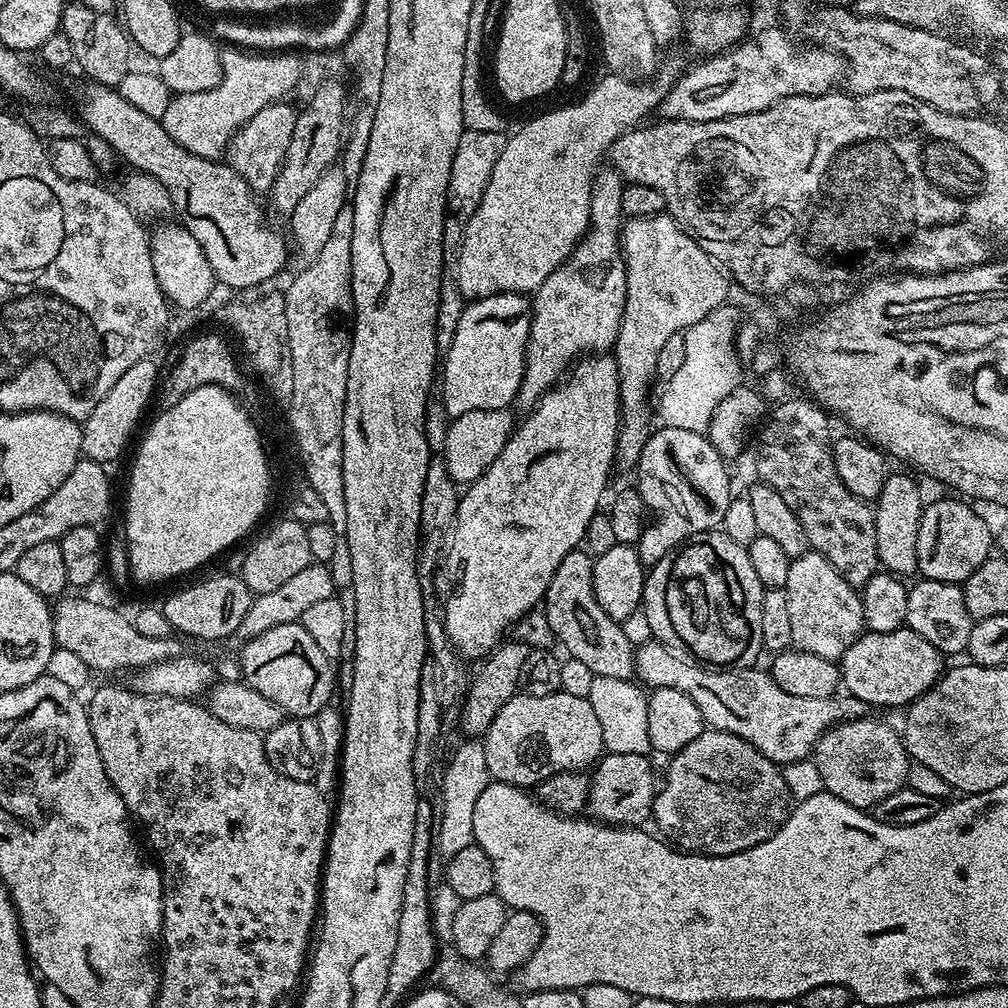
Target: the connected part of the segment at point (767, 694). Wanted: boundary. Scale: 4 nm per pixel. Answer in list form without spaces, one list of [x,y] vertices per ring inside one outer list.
[[[648,638],[648,641],[641,647],[639,645],[635,651],[634,676],[641,685],[652,690],[658,688],[682,690],[682,694],[686,694],[686,698],[690,698],[694,706],[702,710],[702,718],[709,729],[729,732],[744,739],[754,750],[760,751],[770,762],[779,766],[809,759],[824,731],[833,724],[841,724],[844,720],[859,720],[866,712],[866,705],[854,696],[837,694],[826,698],[800,698],[798,694],[786,694],[786,690],[782,690],[782,686],[778,686],[778,682],[774,682],[767,671],[759,672],[759,667],[717,670],[715,667],[705,666],[689,652],[668,648],[655,638]]]

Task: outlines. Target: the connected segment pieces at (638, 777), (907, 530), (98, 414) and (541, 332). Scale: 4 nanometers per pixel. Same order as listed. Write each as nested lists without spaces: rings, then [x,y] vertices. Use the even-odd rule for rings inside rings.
[[[608,752],[601,755],[588,785],[586,812],[601,824],[618,828],[640,828],[649,823],[652,804],[655,802],[658,784],[652,781],[652,764],[644,754]]]
[[[889,475],[882,494],[874,501],[876,537],[880,568],[901,578],[915,577],[918,572],[918,526],[926,507],[920,488],[908,476]]]
[[[149,358],[134,362],[134,366],[130,366],[130,370],[126,370],[126,374],[118,378],[118,382],[114,382],[113,388],[106,393],[106,398],[102,398],[102,402],[98,402],[98,406],[94,406],[91,414],[82,421],[80,451],[83,459],[108,466],[111,465],[111,460],[118,459],[127,450],[148,403],[154,400],[158,392],[162,372],[156,369],[154,361],[155,359]]]
[[[599,171],[592,181],[590,222],[584,237],[531,297],[532,321],[524,355],[524,377],[514,401],[515,407],[523,410],[535,408],[551,388],[561,383],[563,376],[560,375],[577,363],[576,356],[604,354],[616,347],[626,306],[628,273],[622,251],[622,225],[626,219],[622,194],[626,181],[619,172],[607,171]]]

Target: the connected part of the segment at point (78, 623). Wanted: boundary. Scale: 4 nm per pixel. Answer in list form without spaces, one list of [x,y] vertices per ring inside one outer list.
[[[80,594],[72,595],[74,596],[69,600],[61,599],[61,604],[52,608],[54,638],[59,647],[72,651],[95,673],[104,672],[107,668],[120,667],[139,670],[149,664],[181,655],[179,639],[148,638],[138,632],[128,616],[123,616],[119,607],[111,609],[98,606],[97,603],[84,600]]]

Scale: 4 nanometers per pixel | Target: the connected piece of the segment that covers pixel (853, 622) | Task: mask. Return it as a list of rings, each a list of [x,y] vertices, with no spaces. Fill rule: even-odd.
[[[806,551],[795,557],[790,566],[790,578],[784,587],[790,598],[790,638],[793,649],[818,654],[818,658],[839,661],[844,651],[865,631],[860,592],[852,588],[822,558],[822,554]]]

